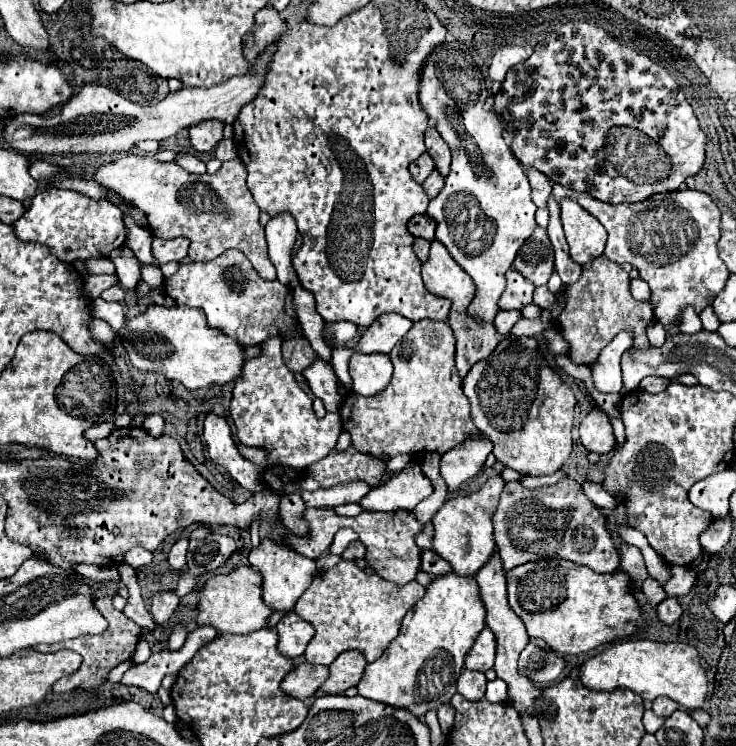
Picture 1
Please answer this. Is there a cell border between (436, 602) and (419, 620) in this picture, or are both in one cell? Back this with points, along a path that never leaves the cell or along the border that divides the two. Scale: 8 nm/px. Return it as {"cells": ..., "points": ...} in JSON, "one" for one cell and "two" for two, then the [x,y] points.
{"cells":"one","points":[[429,613]]}

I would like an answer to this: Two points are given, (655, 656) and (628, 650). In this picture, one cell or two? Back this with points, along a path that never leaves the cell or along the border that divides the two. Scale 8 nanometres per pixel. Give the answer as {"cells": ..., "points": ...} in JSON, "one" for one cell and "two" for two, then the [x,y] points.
{"cells":"one","points":[[628,651]]}

